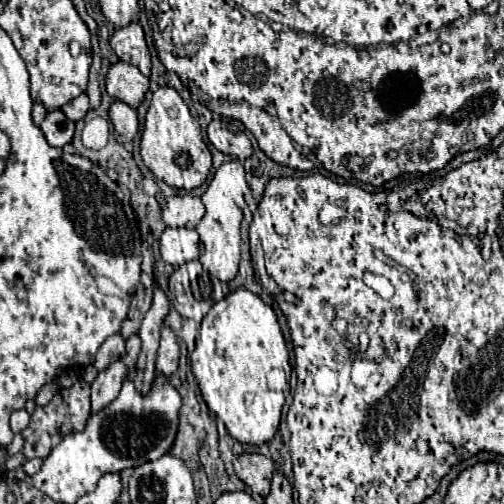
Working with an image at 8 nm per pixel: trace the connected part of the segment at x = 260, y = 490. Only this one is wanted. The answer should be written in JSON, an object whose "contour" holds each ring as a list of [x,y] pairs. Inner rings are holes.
{"contour":[[[243,452],[235,458],[235,474],[251,488],[251,492],[265,498],[269,494],[269,484],[273,476],[273,460],[261,454]]]}

